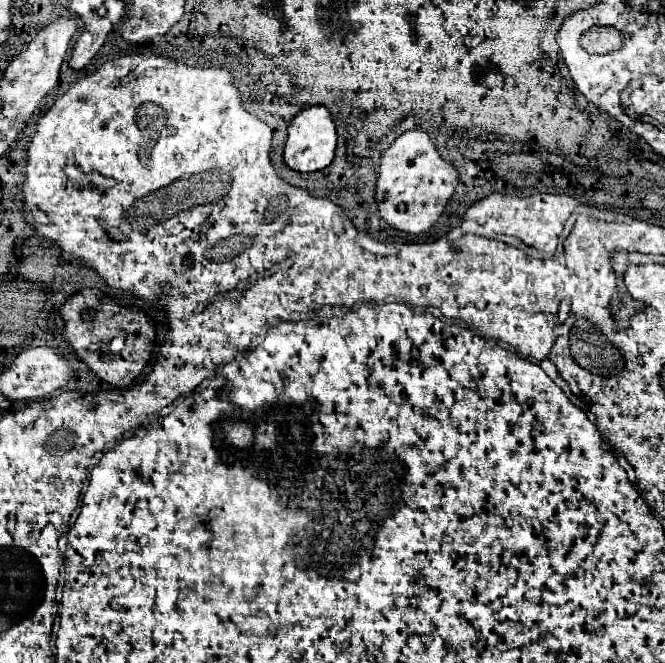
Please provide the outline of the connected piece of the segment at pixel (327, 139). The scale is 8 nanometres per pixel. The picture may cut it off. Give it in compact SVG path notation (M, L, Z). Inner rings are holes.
M310 106L292 120L288 128L288 142L284 146L284 160L292 170L298 172L314 172L326 168L334 160L336 152L336 120L326 106Z

